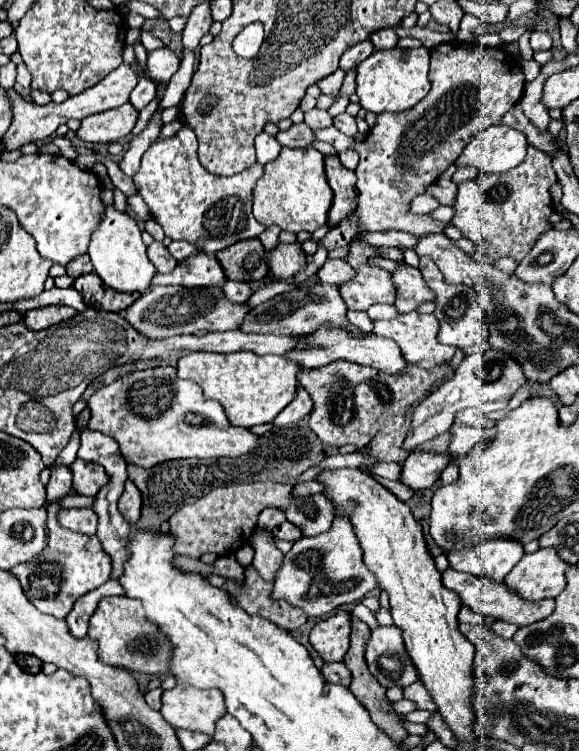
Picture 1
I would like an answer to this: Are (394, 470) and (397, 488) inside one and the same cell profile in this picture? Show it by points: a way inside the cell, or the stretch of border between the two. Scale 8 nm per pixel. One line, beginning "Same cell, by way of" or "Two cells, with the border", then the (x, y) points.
Two cells, with the border (372, 471), (379, 477), (387, 478), (393, 481), (400, 481)

